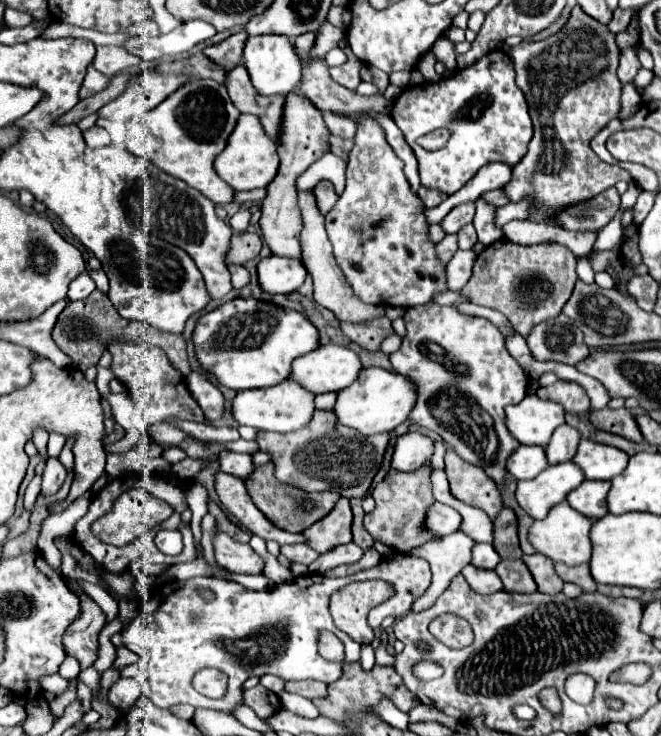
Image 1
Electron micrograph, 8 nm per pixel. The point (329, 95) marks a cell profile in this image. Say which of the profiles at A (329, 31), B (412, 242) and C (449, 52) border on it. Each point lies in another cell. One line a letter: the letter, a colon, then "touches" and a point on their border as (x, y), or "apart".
A: touches (313, 59)
B: touches (365, 110)
C: apart

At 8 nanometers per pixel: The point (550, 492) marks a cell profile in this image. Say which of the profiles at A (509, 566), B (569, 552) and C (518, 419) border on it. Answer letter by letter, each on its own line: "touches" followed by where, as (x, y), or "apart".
A: apart
B: touches (550, 509)
C: apart

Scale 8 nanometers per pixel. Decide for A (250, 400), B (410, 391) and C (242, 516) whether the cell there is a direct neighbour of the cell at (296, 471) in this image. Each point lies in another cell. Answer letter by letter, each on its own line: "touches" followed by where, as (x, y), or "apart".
A: touches (290, 431)
B: touches (354, 428)
C: apart

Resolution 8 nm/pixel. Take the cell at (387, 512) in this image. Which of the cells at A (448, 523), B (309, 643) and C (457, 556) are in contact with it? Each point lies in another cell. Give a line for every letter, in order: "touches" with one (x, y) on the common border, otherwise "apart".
A: touches (425, 522)
B: touches (401, 553)
C: touches (425, 544)

